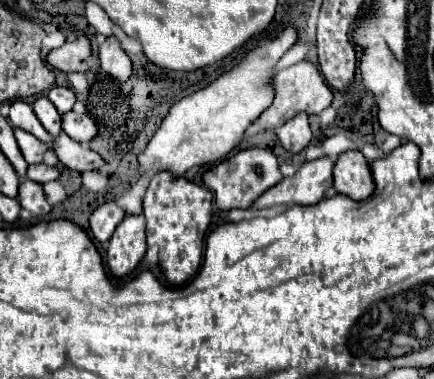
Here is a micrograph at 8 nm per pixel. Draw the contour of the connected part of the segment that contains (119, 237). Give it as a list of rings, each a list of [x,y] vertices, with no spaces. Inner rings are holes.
[[[126,215],[108,245],[108,267],[112,275],[124,277],[136,269],[146,253],[146,229],[142,215]]]

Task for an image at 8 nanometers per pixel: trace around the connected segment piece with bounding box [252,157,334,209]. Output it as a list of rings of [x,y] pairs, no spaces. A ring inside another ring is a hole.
[[[328,157],[304,163],[292,177],[282,179],[278,185],[260,195],[252,209],[318,203],[324,197],[324,191],[332,185],[332,167],[334,161]]]

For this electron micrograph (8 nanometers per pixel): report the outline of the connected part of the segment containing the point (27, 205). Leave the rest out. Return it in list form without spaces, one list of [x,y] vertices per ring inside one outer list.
[[[22,181],[20,183],[20,191],[18,191],[18,201],[24,209],[28,209],[32,215],[40,217],[40,215],[46,215],[50,213],[50,203],[46,201],[44,197],[44,191],[42,191],[42,185],[36,183],[36,181]]]

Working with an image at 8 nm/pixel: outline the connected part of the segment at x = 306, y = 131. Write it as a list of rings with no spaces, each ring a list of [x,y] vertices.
[[[298,113],[294,119],[290,119],[286,125],[276,129],[276,135],[282,143],[282,147],[290,153],[300,153],[308,147],[312,139],[312,131],[308,127],[308,115]]]

